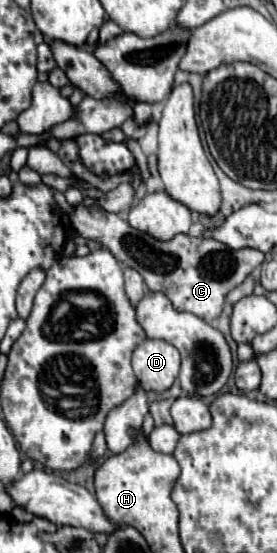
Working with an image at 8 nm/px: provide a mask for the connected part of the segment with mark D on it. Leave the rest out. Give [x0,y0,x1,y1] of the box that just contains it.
[133,339,179,391]

